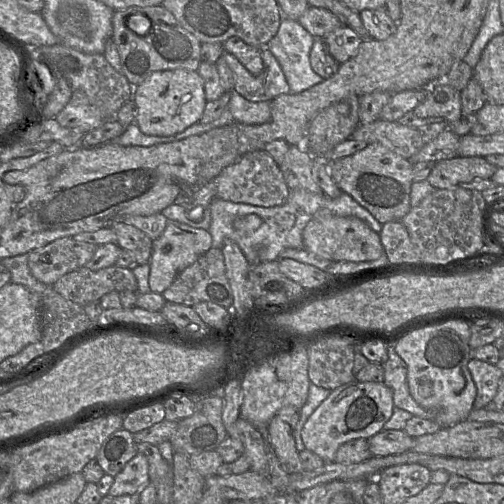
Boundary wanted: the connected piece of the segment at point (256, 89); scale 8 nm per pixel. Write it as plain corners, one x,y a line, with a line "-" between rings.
269,49
261,50
263,70
258,75
251,74
231,53
224,51
222,57
234,74
233,90
245,99
271,102
279,95
290,93
281,66

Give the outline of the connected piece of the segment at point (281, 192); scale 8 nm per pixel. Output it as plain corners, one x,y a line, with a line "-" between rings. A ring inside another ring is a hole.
264,150
247,153
236,163
224,168
213,182
217,186
216,197
234,203
248,204
258,207
274,207
283,205
289,195
284,176
274,159

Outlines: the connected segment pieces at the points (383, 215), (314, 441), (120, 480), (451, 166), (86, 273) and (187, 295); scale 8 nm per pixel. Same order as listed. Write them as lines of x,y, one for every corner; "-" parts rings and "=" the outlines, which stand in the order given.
368,144
366,148
352,156
327,162
331,177
337,187
368,210
380,224
401,221
411,210
413,164
382,144
=
358,382
342,385
333,391
310,415
301,437
305,448
325,463
333,463
338,448
351,440
369,439
383,430
394,411
393,391
384,383
=
137,453
114,477
108,495
137,495
150,482
149,465
142,453
=
461,157
436,162
427,182
435,190
451,189
474,180
491,179
497,167
483,157
=
112,265
97,271
84,266
65,274
48,287
52,287
65,299
84,307
112,291
137,292
138,284
130,268
=
211,247
192,265
180,272
172,284
162,293
167,302
192,307
199,302
213,302
226,309
233,304
232,290
226,276
224,256
219,248

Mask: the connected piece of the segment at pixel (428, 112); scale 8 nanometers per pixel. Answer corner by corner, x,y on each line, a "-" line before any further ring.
436,81
427,88
427,96
413,113
419,118
442,117
448,125
459,121
461,112
461,91
448,83

